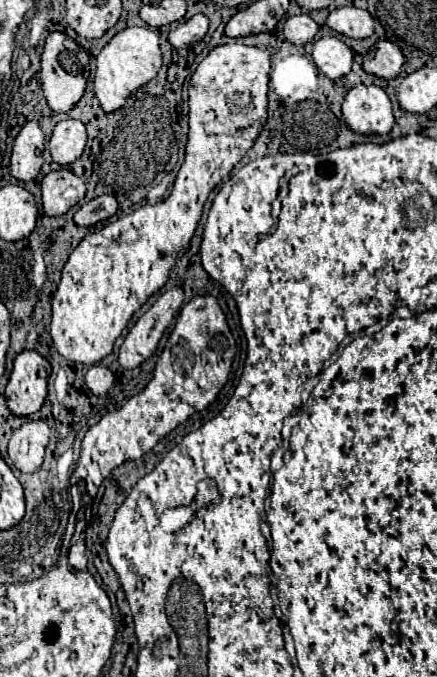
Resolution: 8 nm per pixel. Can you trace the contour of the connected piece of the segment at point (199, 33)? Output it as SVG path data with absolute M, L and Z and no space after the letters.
M194 15L192 19L180 23L178 27L174 27L168 33L168 41L174 47L188 47L188 45L196 45L204 39L204 35L208 33L208 25L210 19L206 15Z

